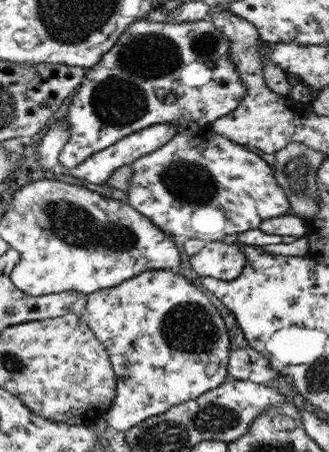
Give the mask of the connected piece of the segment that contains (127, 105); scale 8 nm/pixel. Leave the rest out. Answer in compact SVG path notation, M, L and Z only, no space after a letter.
M141 18L133 22L116 41L116 44L90 69L78 86L68 115L69 139L59 154L59 163L66 168L76 168L94 152L100 152L116 144L125 136L140 132L155 124L193 120L209 124L227 116L240 106L247 95L248 87L235 69L229 38L213 23L153 22Z

